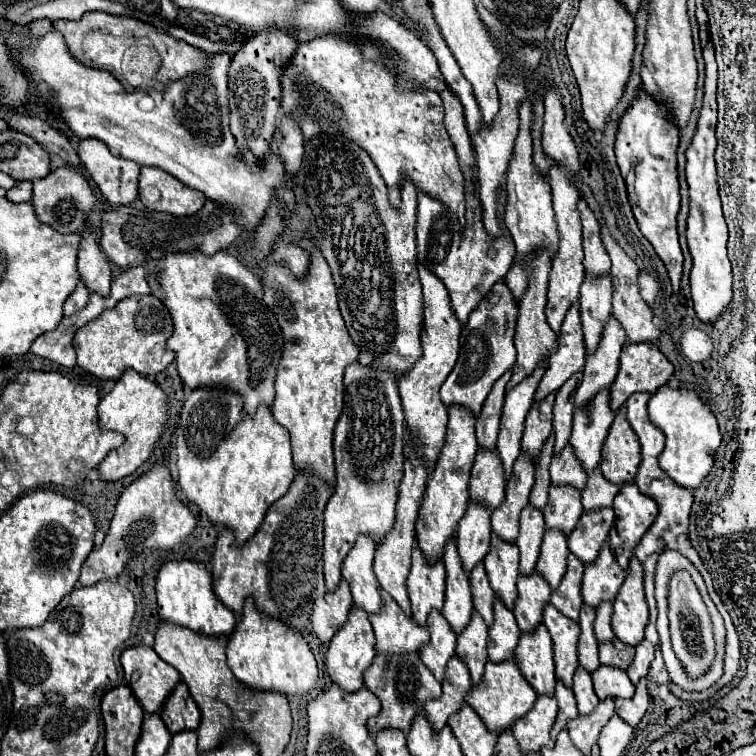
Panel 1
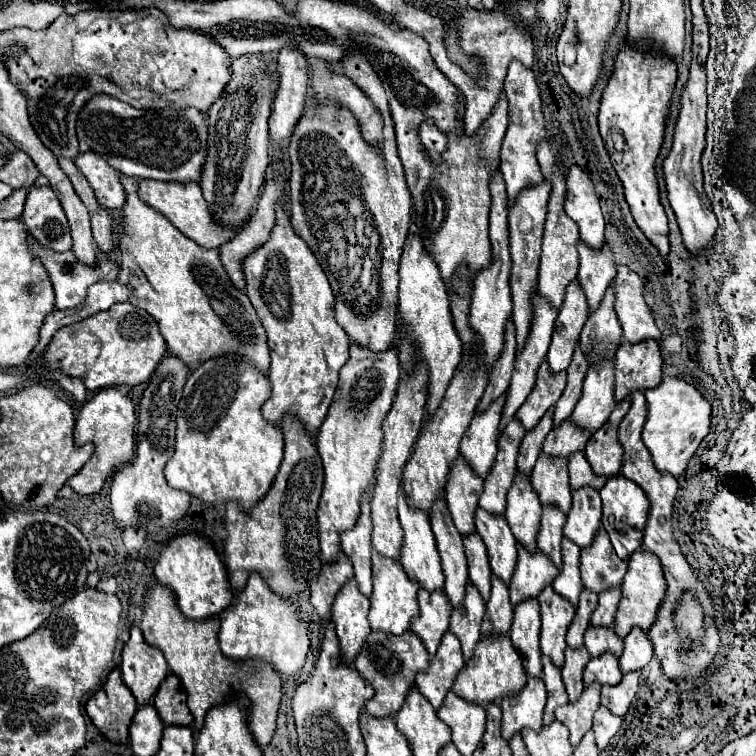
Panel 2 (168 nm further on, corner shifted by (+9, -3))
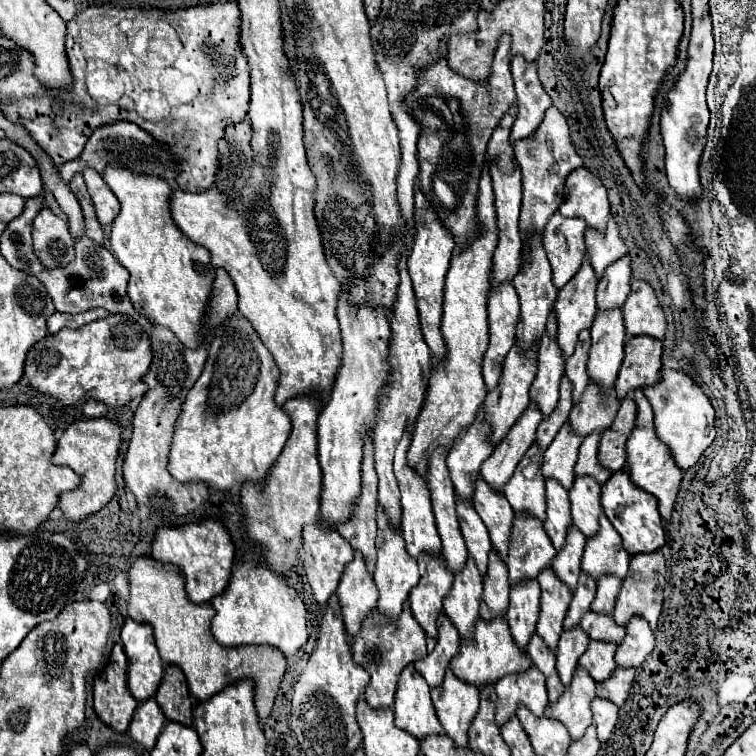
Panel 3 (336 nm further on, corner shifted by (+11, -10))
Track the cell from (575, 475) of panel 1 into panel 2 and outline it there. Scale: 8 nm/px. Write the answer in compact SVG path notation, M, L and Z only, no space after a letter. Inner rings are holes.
M569 418L555 426L543 444L543 452L549 456L561 456L561 458L569 458L575 450L583 450L587 440L591 438L591 432L585 432L583 428L579 428L575 422L571 422Z

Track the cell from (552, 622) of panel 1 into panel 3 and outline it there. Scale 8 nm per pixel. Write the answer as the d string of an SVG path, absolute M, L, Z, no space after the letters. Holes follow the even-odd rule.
M553 569L543 571L537 577L541 585L541 613L537 621L537 635L551 651L557 651L557 643L563 631L563 619L571 603L571 591L559 583Z

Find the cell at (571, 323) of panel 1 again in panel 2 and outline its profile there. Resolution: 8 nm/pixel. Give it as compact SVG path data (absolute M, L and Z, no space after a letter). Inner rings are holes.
M575 278L567 286L563 306L561 306L559 316L555 320L553 338L551 338L551 346L547 352L547 362L549 362L551 372L561 372L569 366L571 356L573 356L573 348L579 340L581 328L587 322L587 318L589 318L587 296L585 296L579 280Z

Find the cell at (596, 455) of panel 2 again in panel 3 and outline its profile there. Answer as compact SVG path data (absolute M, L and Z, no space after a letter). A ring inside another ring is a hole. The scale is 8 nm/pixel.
M623 399L621 407L615 415L615 421L611 423L609 429L601 433L599 441L599 465L609 469L611 473L621 471L625 467L625 441L633 429L635 423L635 401L633 399Z

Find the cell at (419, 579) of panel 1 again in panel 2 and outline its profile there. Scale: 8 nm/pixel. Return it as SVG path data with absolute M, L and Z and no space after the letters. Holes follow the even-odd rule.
M399 490L399 520L403 526L403 546L401 546L401 564L407 572L407 576L411 576L411 580L419 582L421 588L427 588L429 592L433 590L441 590L443 588L443 570L441 570L441 558L437 552L437 542L431 530L431 522L429 522L429 514L423 512L421 508L413 508L407 504L405 492Z

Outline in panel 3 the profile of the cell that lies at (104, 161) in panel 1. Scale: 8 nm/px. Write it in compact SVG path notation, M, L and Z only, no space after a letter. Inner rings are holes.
M87 167L83 171L83 177L85 177L87 189L89 189L91 201L95 205L99 223L101 225L111 225L113 219L119 215L119 201L115 199L113 191L109 189L109 185L103 181L103 177L95 169Z

